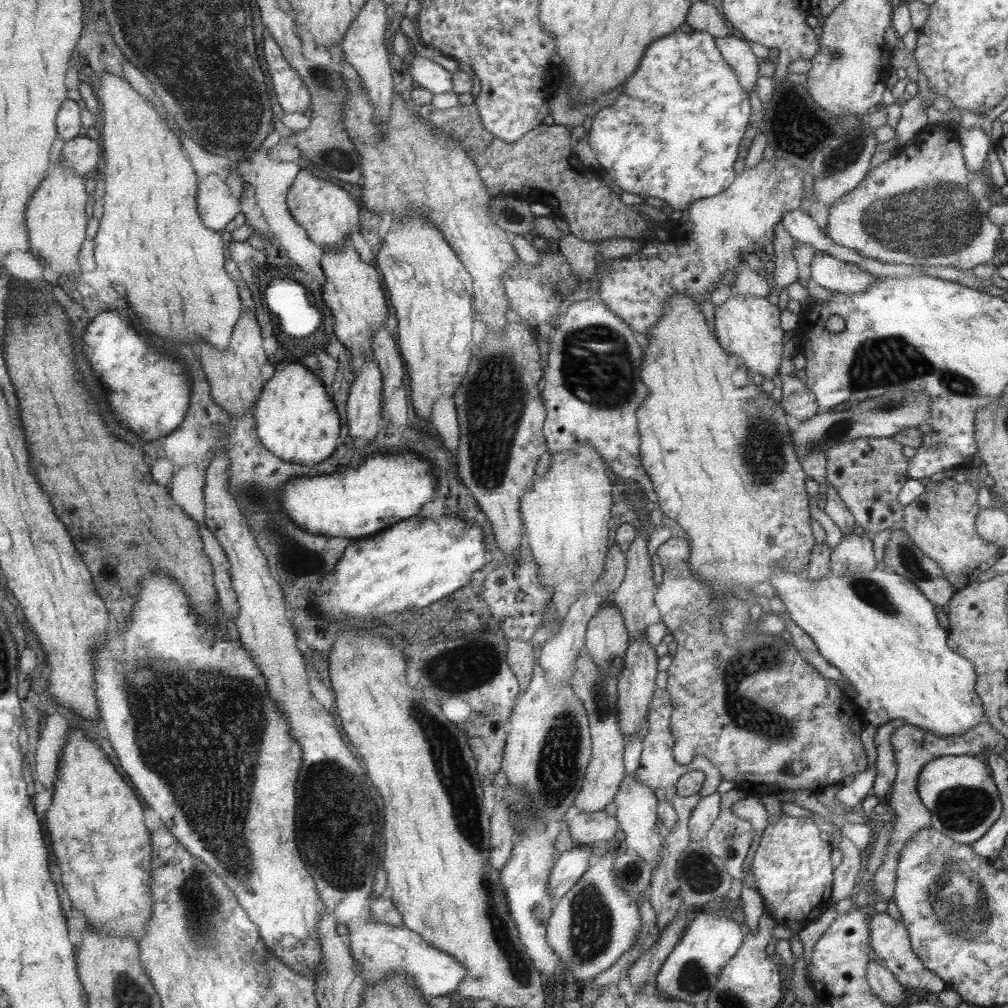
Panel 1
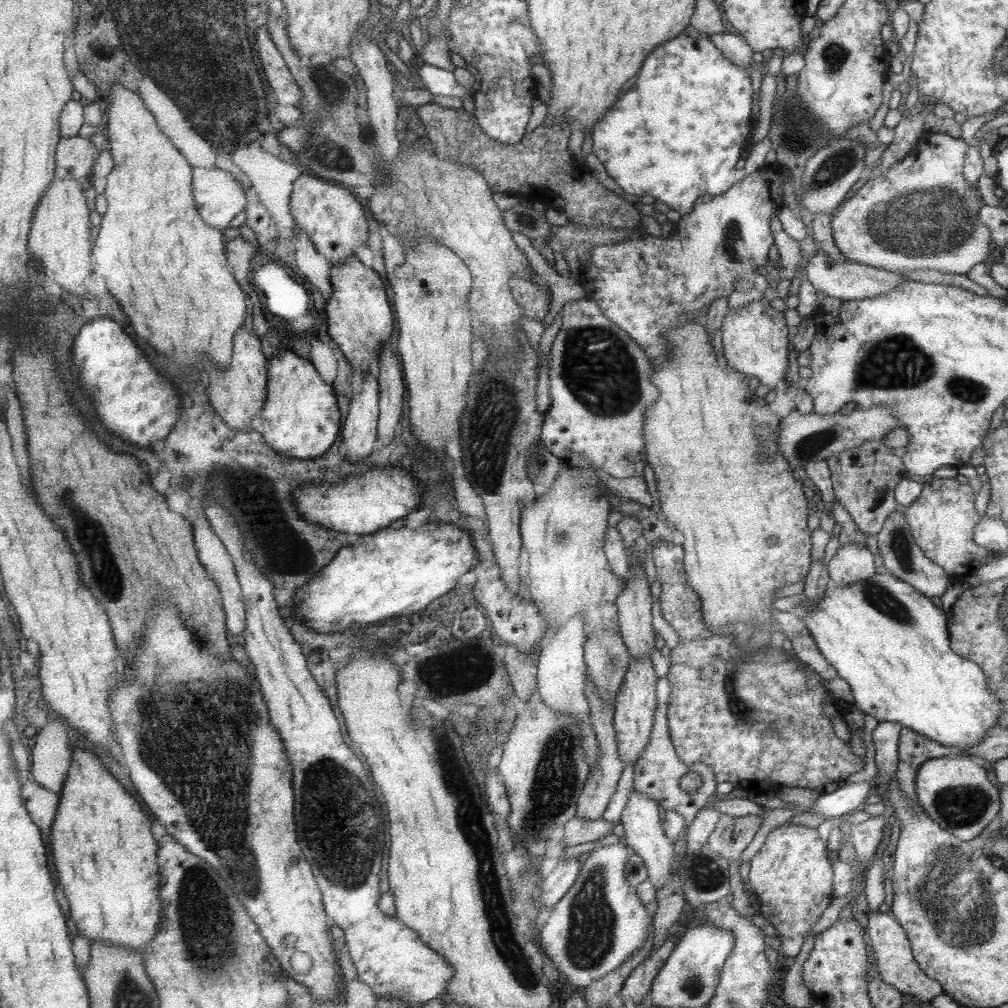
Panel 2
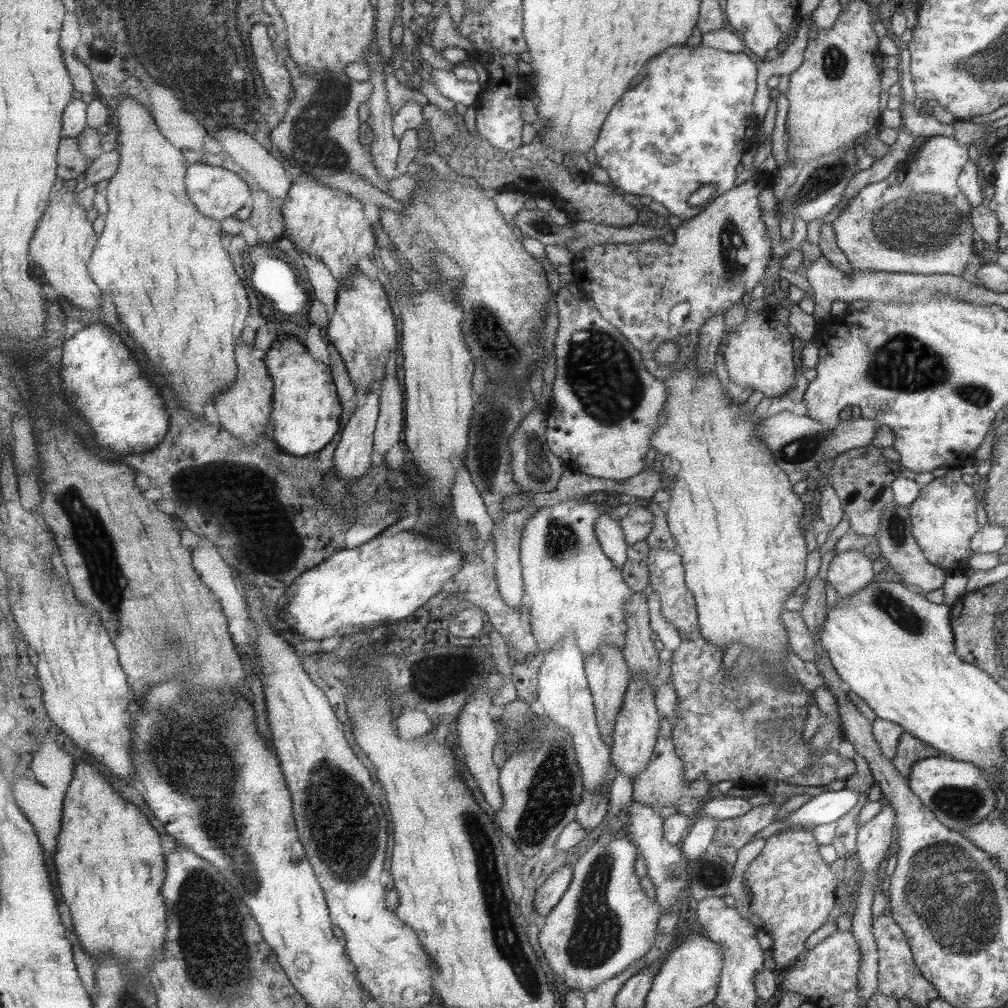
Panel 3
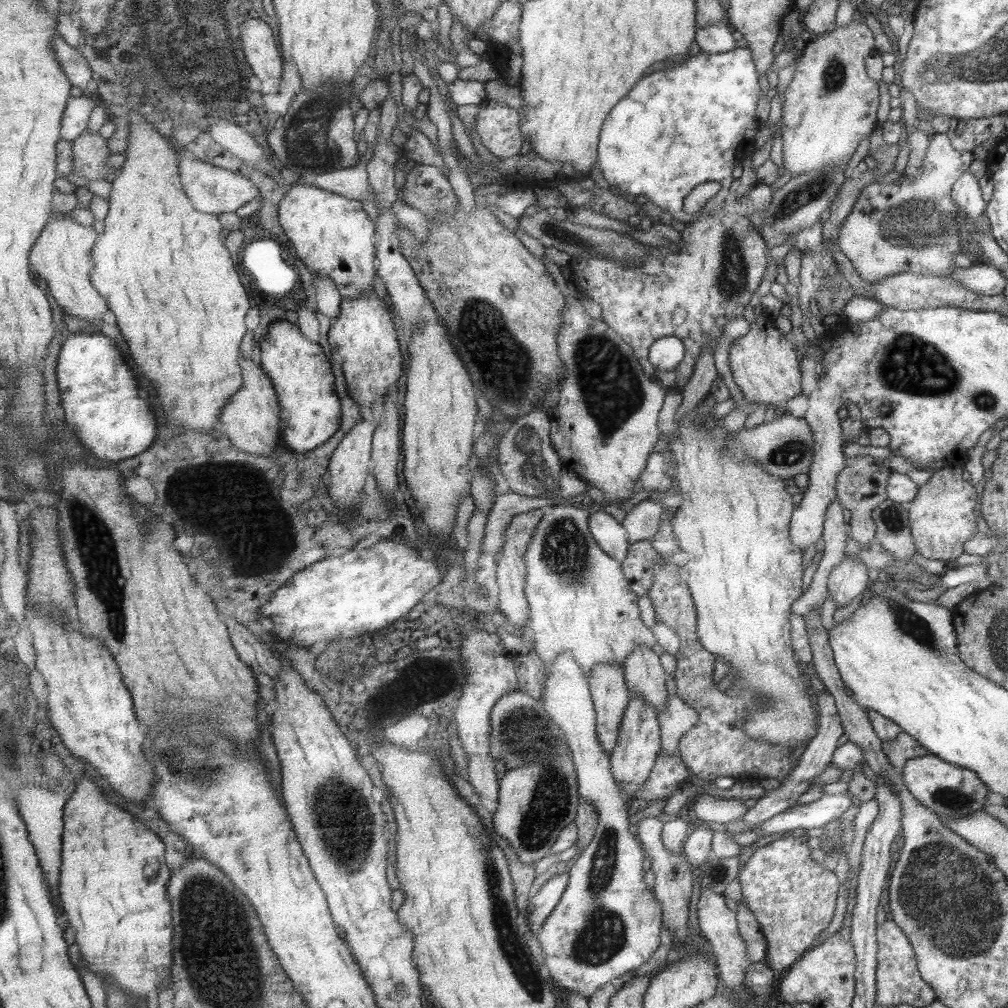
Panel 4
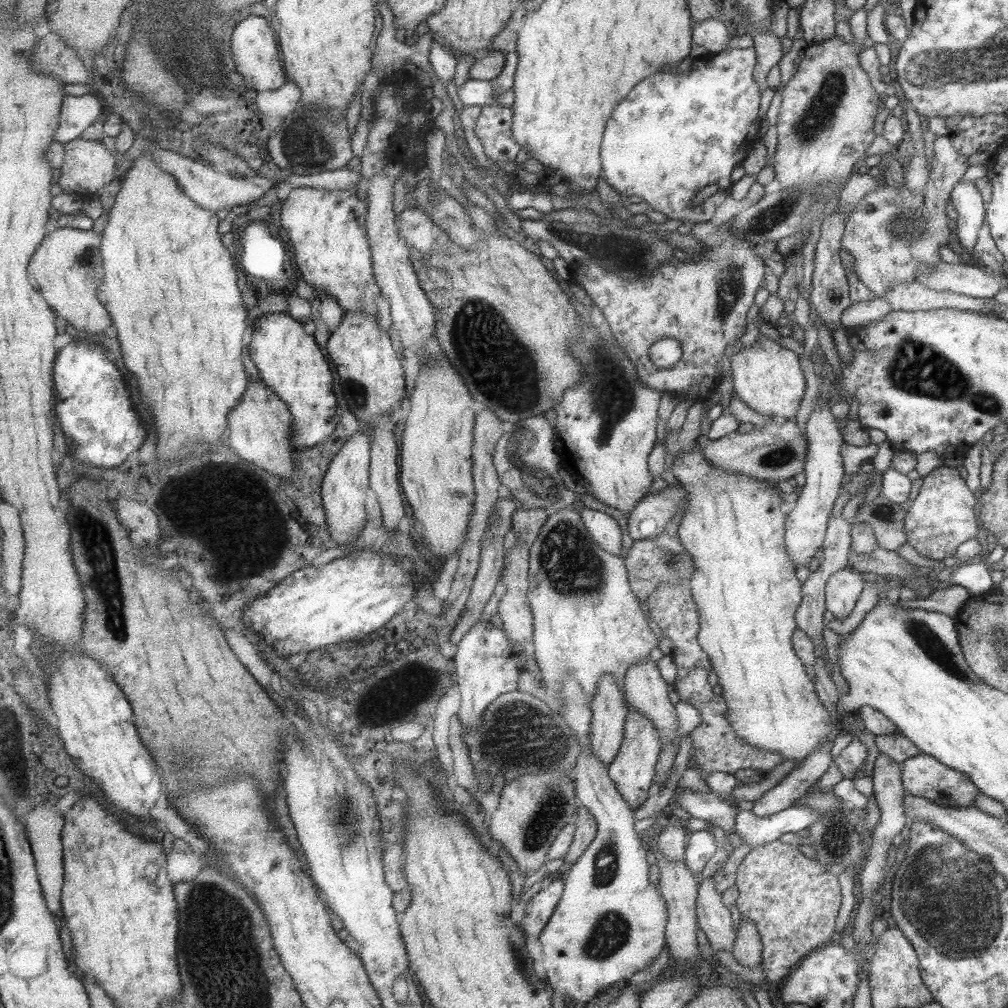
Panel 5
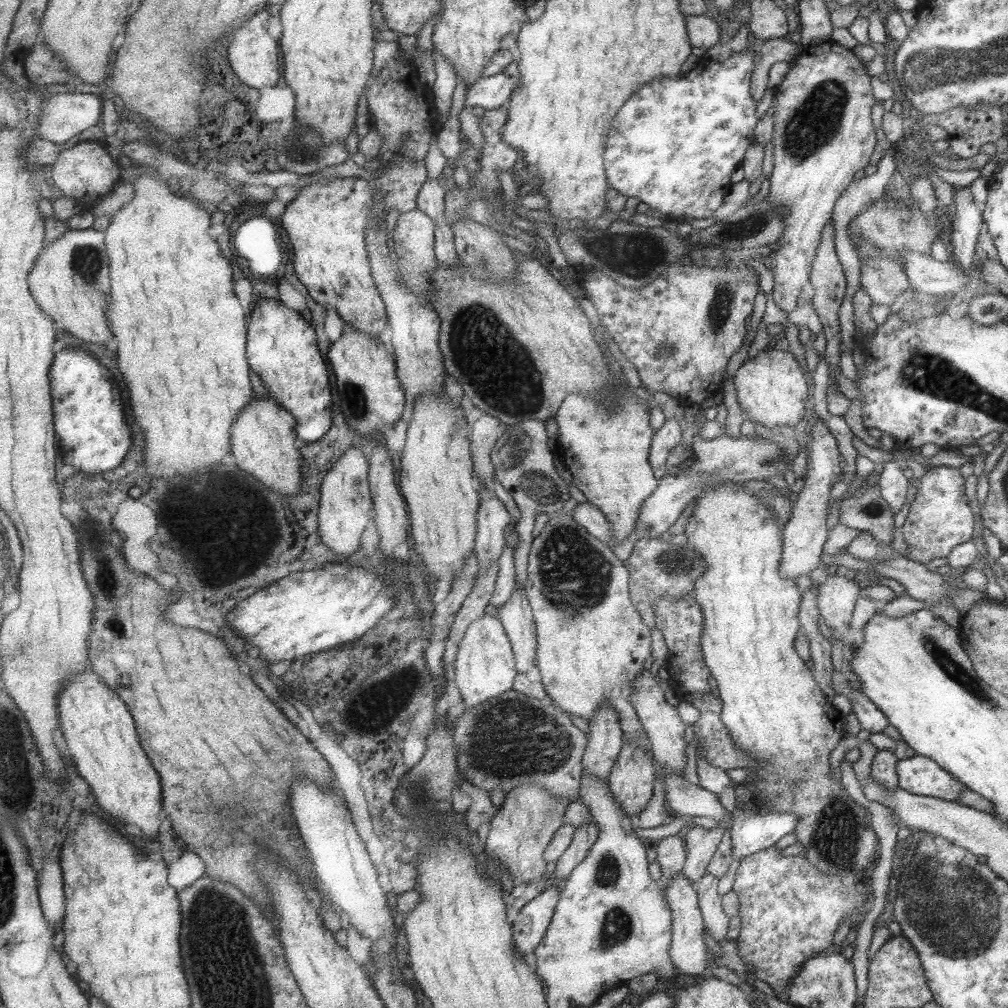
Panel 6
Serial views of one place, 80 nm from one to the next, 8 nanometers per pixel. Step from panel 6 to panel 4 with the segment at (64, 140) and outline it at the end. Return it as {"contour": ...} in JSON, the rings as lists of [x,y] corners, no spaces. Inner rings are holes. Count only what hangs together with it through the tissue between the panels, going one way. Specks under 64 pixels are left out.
{"contour":[[[97,96],[71,97],[62,119],[62,139],[71,143],[81,136],[89,126],[90,118],[96,109]]]}

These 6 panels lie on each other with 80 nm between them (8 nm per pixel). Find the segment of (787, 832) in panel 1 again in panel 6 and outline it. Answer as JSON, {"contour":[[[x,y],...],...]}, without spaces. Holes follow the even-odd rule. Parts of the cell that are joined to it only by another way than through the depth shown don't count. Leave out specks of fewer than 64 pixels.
{"contour":[[[769,847],[741,859],[732,890],[738,898],[738,916],[741,929],[738,938],[738,956],[753,978],[762,980],[775,994],[781,994],[807,959],[823,954],[831,946],[831,938],[841,924],[843,916],[851,915],[851,921],[859,910],[865,908],[869,885],[859,878],[850,887],[845,887],[837,876],[825,876],[813,868],[802,856],[781,856],[781,850]]]}

